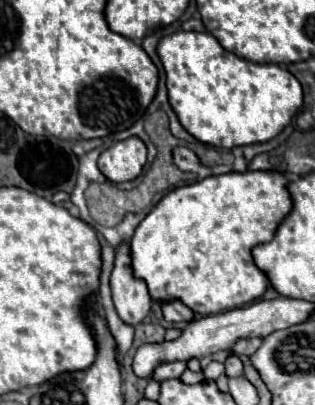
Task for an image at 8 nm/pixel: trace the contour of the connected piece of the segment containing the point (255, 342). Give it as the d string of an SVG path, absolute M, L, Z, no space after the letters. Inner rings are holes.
M248 337L248 339L236 341L234 347L232 347L232 351L238 353L238 355L252 355L260 345L262 345L260 337Z

